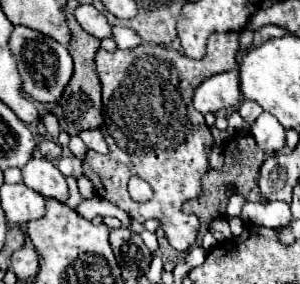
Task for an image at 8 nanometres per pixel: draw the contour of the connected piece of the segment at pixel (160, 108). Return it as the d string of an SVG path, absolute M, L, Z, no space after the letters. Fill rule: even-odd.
M213 33L207 43L207 55L199 61L181 55L179 51L163 45L137 45L127 51L105 51L99 49L95 53L95 71L103 85L103 135L109 143L107 155L87 155L83 161L83 175L95 185L99 197L111 201L119 209L133 215L139 223L147 219L157 219L171 247L184 252L189 250L197 239L200 222L195 215L183 215L181 205L187 199L195 199L201 195L201 179L207 173L207 155L213 145L213 135L205 125L205 119L199 111L195 111L191 99L195 89L209 77L225 71L237 69L237 49L239 49L239 33ZM139 175L143 181L149 181L155 197L147 203L137 203L127 193L129 177Z

